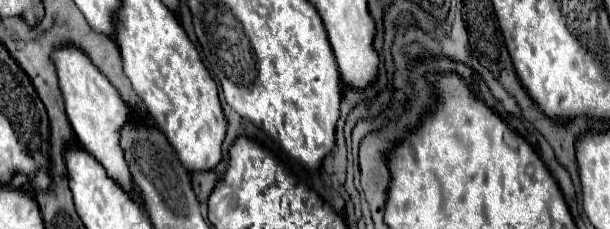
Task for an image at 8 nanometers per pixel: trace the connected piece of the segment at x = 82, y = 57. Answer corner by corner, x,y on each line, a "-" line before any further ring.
65,45
53,51
51,61
57,69
59,87
65,101
65,111
69,117
69,123
81,141
83,149
91,153
109,173
111,179
115,179
125,191
133,191
135,185
131,181
127,163
123,159
123,151
119,147
119,129
129,121
129,111
123,99
119,97
117,89
107,81
105,75
99,73
99,69
91,63
91,59
73,45

